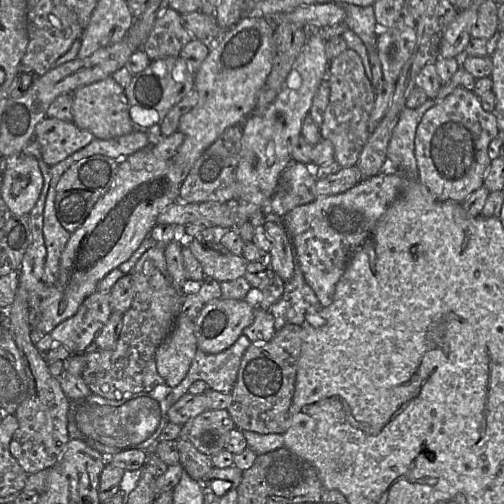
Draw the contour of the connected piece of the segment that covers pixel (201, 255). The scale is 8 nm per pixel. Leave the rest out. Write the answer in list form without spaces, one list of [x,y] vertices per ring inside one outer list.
[[[188,239],[185,244],[201,264],[206,279],[224,282],[244,276],[249,262],[242,255],[226,251],[218,241],[200,243]]]

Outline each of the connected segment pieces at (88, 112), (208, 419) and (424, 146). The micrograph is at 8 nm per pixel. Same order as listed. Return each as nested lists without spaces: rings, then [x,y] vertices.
[[[111,76],[78,88],[72,93],[72,98],[73,123],[81,129],[90,131],[94,138],[107,140],[129,134],[134,130],[124,88]]]
[[[226,409],[205,410],[182,426],[179,438],[211,457],[224,449],[225,441],[234,428]]]
[[[464,88],[456,89],[425,112],[416,131],[414,152],[417,160],[418,180],[436,199],[461,203],[484,185],[484,178],[491,164],[488,154],[489,144],[499,133],[496,114],[486,112],[482,108],[479,97],[473,91]]]

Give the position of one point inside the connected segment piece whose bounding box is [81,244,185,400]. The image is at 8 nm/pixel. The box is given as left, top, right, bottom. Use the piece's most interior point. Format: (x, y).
(130, 367)

